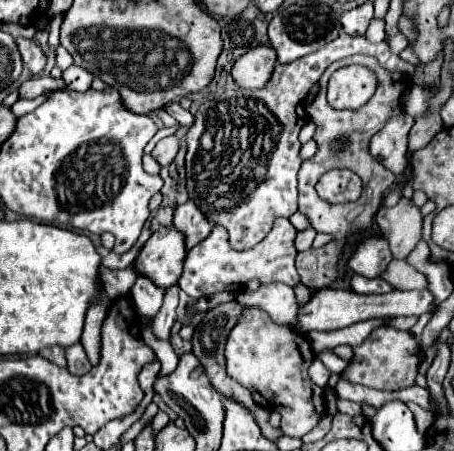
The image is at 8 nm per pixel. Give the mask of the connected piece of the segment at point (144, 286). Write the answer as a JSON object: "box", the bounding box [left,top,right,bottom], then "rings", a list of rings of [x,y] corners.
{"box":[131,273,163,317],"rings":[[[139,273],[135,285],[131,287],[131,297],[133,297],[135,311],[151,317],[153,313],[159,311],[159,307],[163,303],[163,289],[157,287],[149,277]]]}

